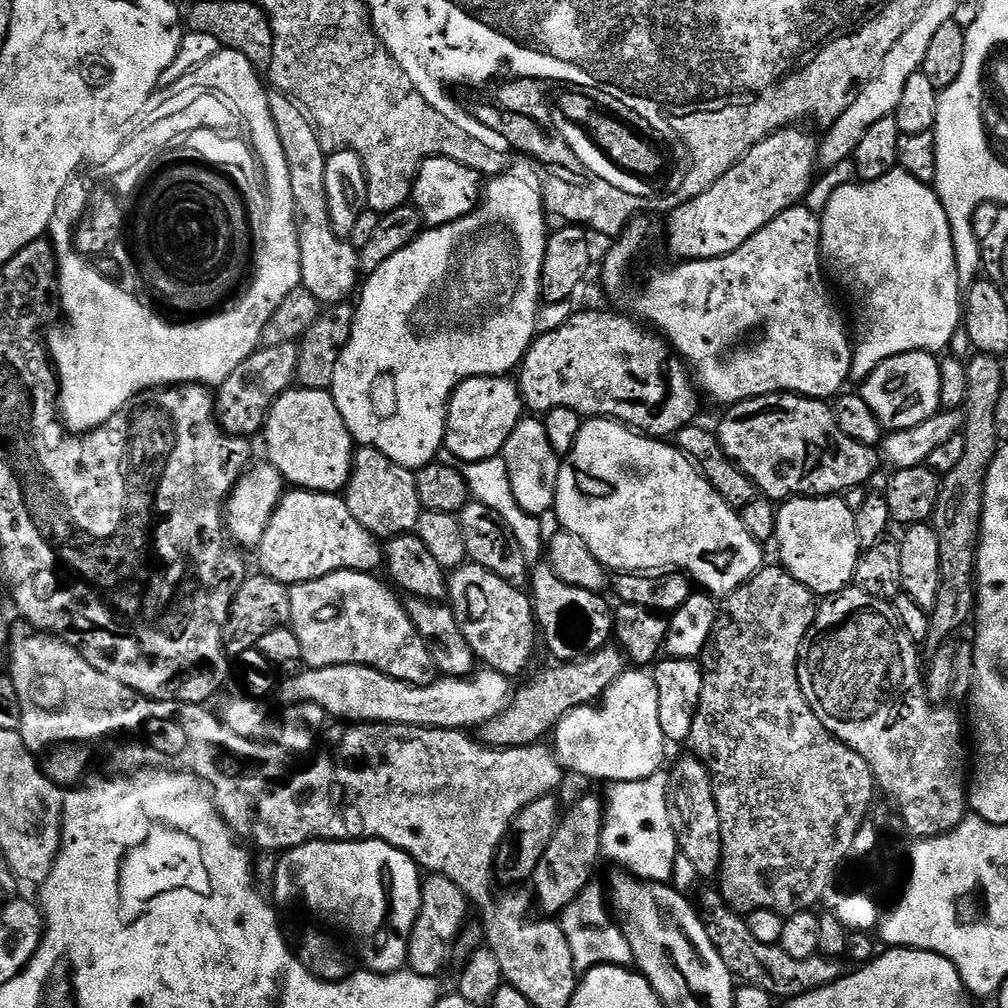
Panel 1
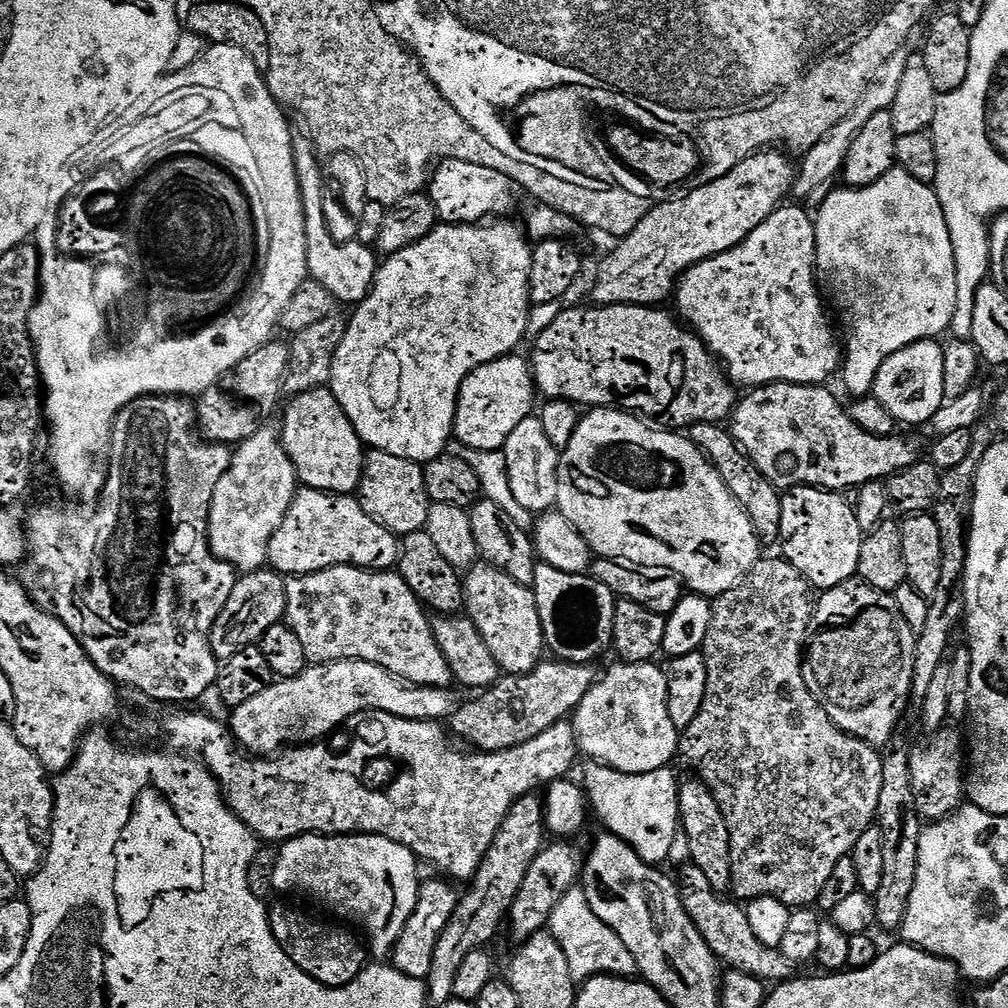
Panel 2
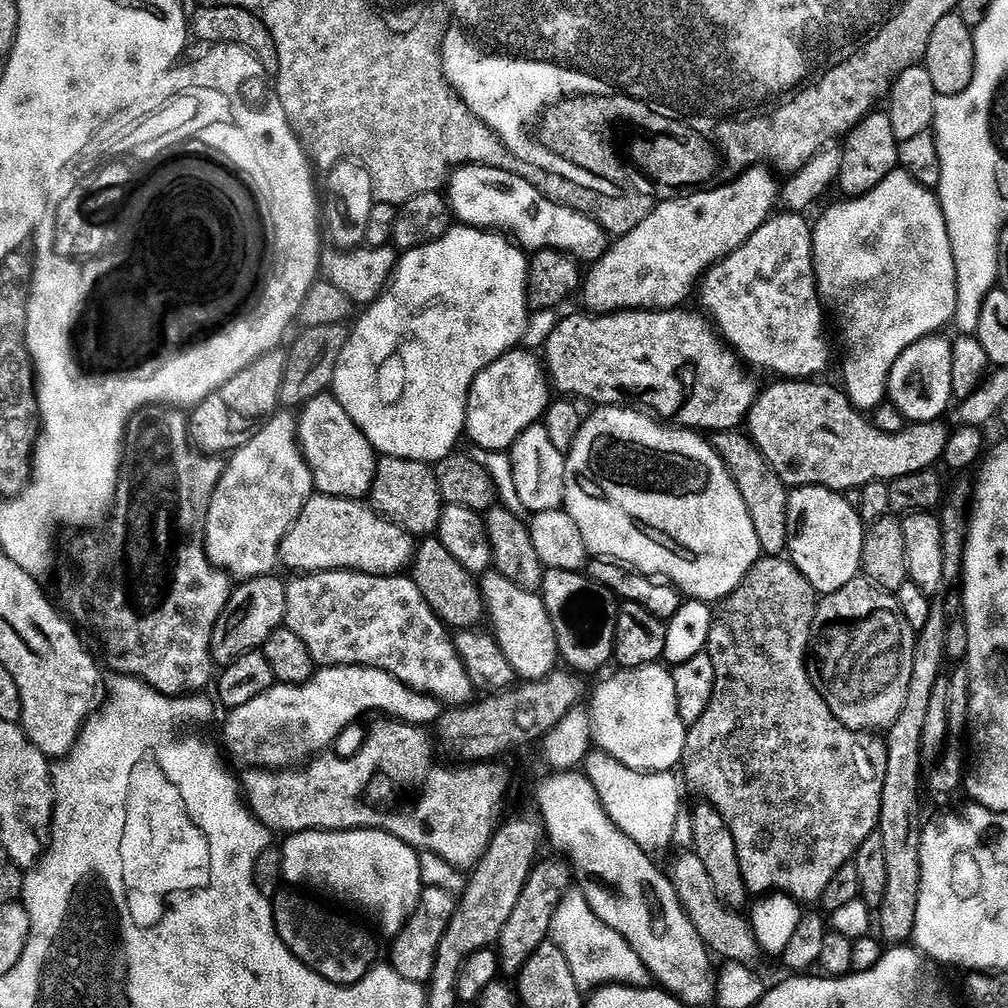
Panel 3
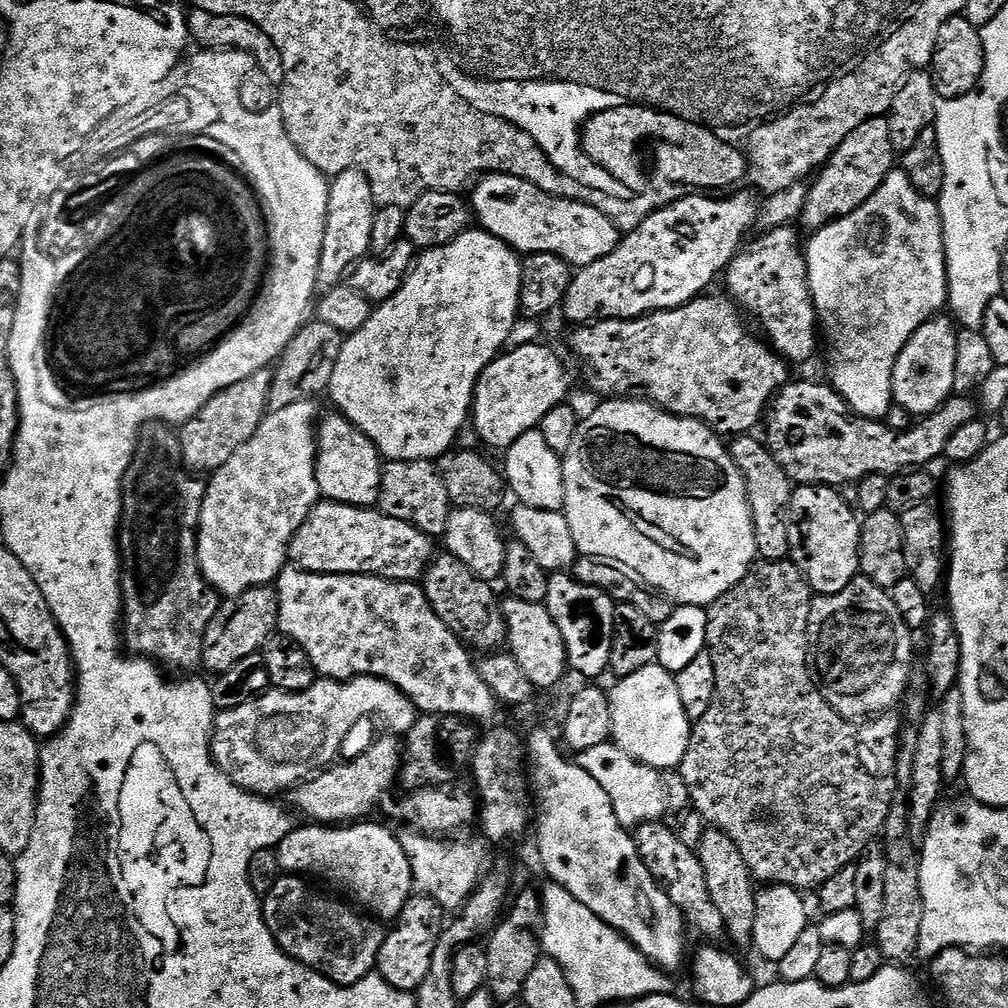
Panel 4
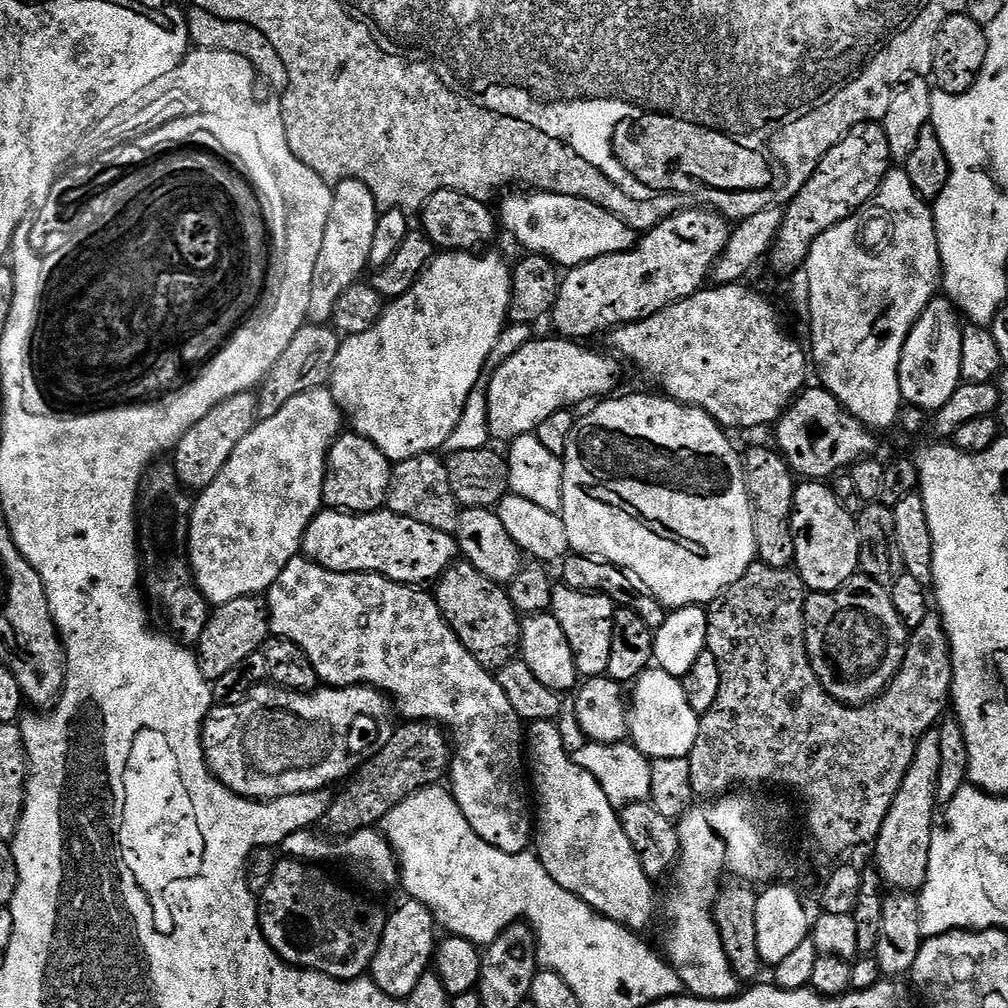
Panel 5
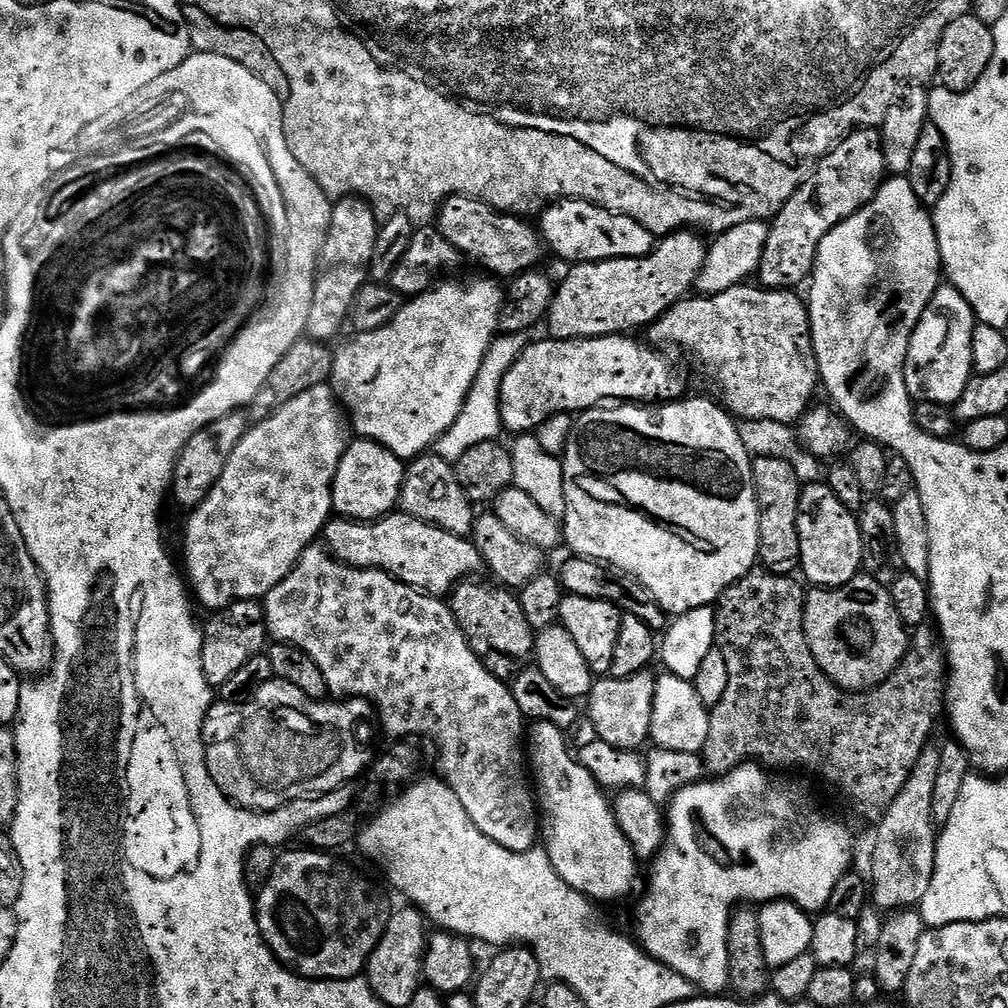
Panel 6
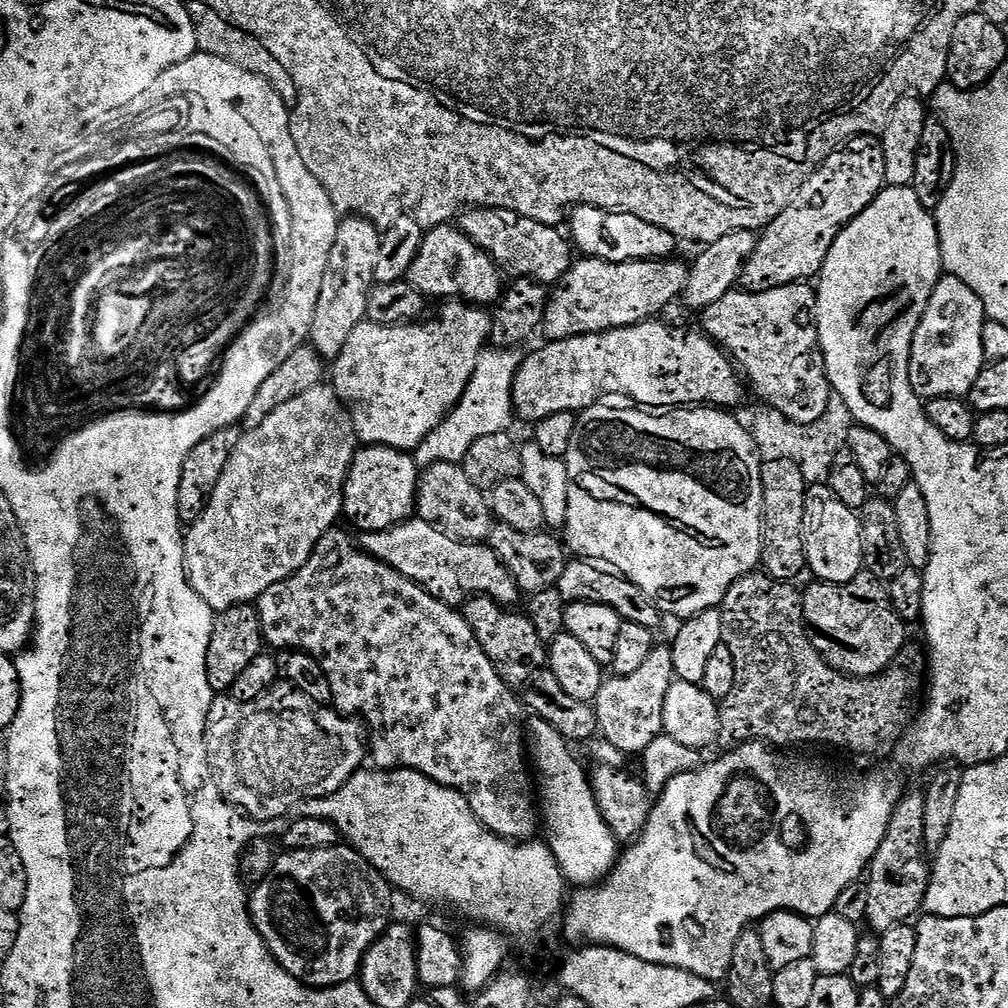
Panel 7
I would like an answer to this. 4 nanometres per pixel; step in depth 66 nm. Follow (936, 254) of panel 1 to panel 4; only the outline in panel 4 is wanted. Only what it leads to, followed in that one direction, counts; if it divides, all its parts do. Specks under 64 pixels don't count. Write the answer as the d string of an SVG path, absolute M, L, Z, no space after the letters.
M894 170L886 177L884 184L878 186L878 190L866 201L858 210L854 210L850 214L846 214L842 218L837 220L831 220L831 222L824 228L820 228L817 232L811 233L810 239L806 244L806 259L808 262L808 288L812 291L812 304L816 307L816 318L819 327L822 329L822 336L828 339L828 356L832 359L832 380L830 379L831 387L835 388L836 393L841 396L844 401L848 404L849 408L853 412L857 412L859 416L864 416L868 420L879 420L883 421L889 410L894 405L894 397L892 394L892 379L894 378L894 366L896 365L896 359L902 354L902 350L906 346L906 342L910 342L910 338L915 334L921 326L927 322L927 320L933 319L947 305L948 303L948 263L944 257L944 227L940 221L940 209L936 200L928 200L922 194L918 194L918 190L914 190L914 186L910 182L910 178L903 170Z

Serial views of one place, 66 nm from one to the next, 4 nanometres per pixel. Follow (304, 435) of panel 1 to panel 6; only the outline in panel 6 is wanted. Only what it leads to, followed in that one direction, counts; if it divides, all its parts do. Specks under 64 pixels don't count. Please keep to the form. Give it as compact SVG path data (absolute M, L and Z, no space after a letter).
M356 438L351 441L338 462L338 474L332 483L332 510L345 520L371 522L387 516L399 505L400 491L404 485L406 464L376 440Z

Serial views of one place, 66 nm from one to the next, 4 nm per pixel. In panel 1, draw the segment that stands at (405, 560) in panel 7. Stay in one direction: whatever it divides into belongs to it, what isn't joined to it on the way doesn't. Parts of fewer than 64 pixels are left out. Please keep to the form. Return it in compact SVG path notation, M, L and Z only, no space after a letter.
M293 487L285 491L268 525L262 542L258 545L260 564L267 575L281 580L284 584L295 586L307 580L322 578L331 572L340 572L343 568L355 568L357 572L372 572L383 565L386 552L376 541L377 533L359 519L348 506L343 495L335 492L311 492L308 488Z

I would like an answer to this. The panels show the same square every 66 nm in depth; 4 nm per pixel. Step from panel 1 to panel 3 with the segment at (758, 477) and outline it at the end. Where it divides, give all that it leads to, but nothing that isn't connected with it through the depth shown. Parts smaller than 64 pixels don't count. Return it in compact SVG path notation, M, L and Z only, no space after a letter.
M784 378L779 382L781 384L772 384L757 395L748 414L746 428L753 444L766 458L781 485L792 488L833 488L836 492L848 494L851 488L859 490L870 482L891 482L904 475L935 469L943 461L950 431L943 419L921 424L912 422L900 433L883 433L861 409L852 405L848 393L839 387L836 389L828 384L816 384L820 382L811 379Z

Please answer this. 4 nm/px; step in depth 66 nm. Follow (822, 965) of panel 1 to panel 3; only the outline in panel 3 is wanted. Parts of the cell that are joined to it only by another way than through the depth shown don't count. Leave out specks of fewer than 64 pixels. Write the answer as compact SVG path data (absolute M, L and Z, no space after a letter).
M688 850L677 862L676 869L670 872L670 879L684 913L690 918L694 930L697 930L698 936L702 938L709 951L729 963L749 963L758 948L751 925L745 919L743 921L738 917L740 915L733 914L725 908L724 904L718 900L717 895L714 894L713 883L710 882L709 871L703 868L702 862L694 851Z

